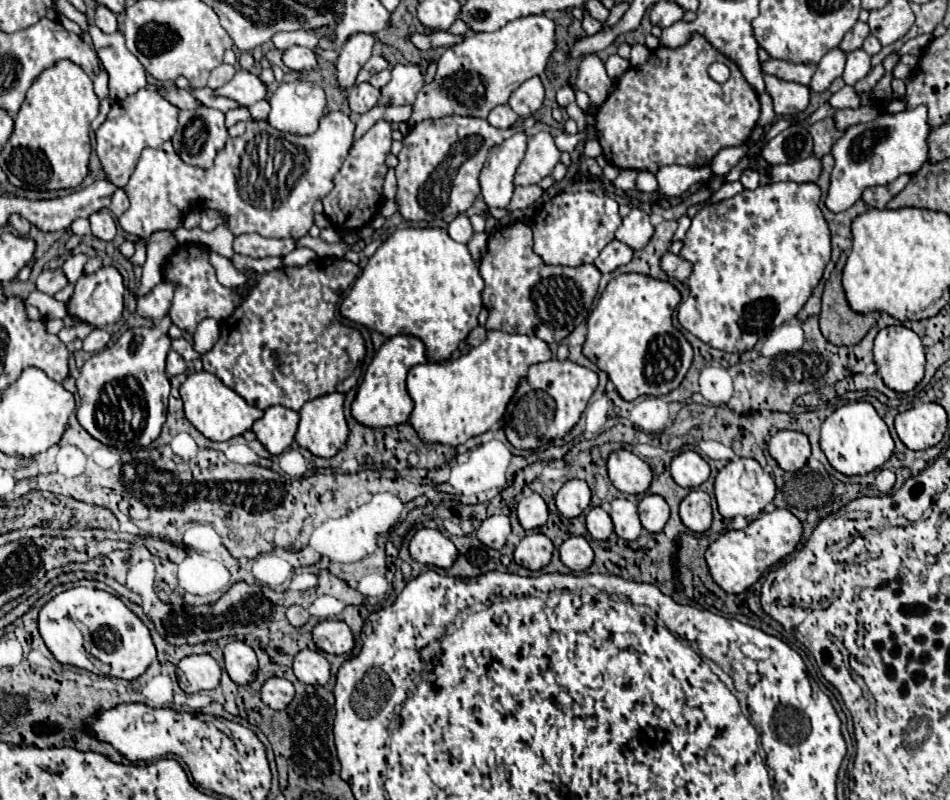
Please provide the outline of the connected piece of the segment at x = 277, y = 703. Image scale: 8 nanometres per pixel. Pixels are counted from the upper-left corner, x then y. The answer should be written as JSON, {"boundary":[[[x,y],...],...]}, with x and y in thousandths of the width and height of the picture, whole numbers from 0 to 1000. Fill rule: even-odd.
{"boundary":[[[284,848],[276,858],[276,875],[286,888],[299,888],[309,873],[309,858],[301,848]]]}

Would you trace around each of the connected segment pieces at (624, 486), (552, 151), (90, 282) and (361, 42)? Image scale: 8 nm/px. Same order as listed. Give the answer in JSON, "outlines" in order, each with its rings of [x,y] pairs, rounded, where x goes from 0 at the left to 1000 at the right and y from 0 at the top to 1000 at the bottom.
{"outlines":[[[[651,563],[642,568],[640,595],[644,605],[659,618],[678,618],[686,603],[684,583],[661,563]]],[[[573,163],[566,165],[556,175],[554,195],[547,203],[541,220],[541,233],[566,230],[573,220],[581,218],[587,203],[589,203],[589,190],[583,183],[583,173]]],[[[107,333],[97,345],[86,345],[80,353],[72,378],[72,393],[95,403],[101,410],[116,408],[126,400],[131,388],[131,355],[120,333]]],[[[373,43],[366,48],[354,78],[354,98],[356,98],[358,113],[366,113],[375,105],[375,95],[392,70],[394,55],[396,55],[396,48],[392,43]]]]}

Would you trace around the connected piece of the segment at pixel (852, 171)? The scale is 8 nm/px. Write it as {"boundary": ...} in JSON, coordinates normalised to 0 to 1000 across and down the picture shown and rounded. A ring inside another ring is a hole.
{"boundary":[[[966,133],[962,138],[952,138],[945,143],[931,143],[918,153],[897,158],[878,180],[878,213],[874,220],[874,238],[869,248],[869,260],[874,265],[893,263],[912,235],[931,233],[941,228],[947,218],[962,218],[973,203],[977,203],[977,138]]]}

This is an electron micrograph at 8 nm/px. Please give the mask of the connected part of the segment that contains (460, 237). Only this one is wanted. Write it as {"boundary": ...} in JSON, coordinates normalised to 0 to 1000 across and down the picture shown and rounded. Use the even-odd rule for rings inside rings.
{"boundary":[[[484,268],[480,270],[472,283],[469,283],[472,293],[476,300],[484,303],[484,305],[493,305],[497,300],[497,283],[495,283],[495,275],[491,268]]]}

